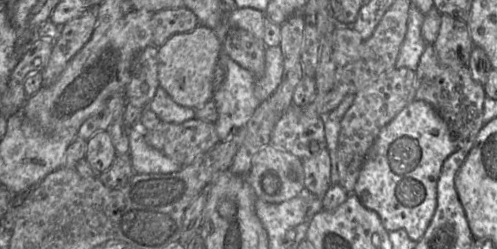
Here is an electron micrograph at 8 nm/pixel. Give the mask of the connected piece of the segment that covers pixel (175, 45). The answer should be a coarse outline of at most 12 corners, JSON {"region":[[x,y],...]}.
{"region":[[205,25],[158,48],[159,85],[179,105],[213,96],[223,44]]}

